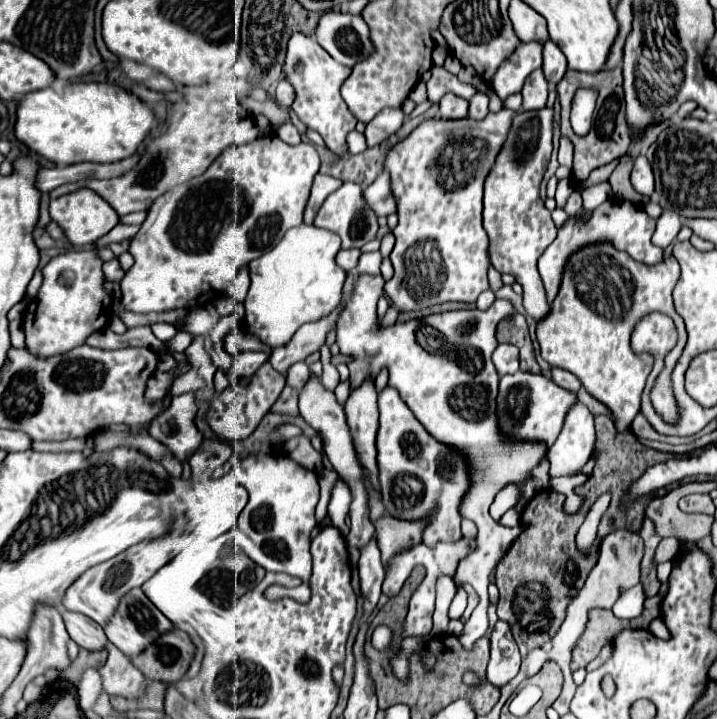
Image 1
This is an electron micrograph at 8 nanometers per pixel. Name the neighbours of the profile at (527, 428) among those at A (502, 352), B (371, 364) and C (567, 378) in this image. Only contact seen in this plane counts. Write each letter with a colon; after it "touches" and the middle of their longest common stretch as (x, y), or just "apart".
A: touches (509, 373)
B: touches (503, 430)
C: touches (562, 386)

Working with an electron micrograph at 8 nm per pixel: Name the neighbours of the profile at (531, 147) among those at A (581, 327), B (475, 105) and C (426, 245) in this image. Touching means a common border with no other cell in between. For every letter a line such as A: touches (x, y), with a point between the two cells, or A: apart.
A: touches (546, 314)
B: apart
C: touches (483, 192)

